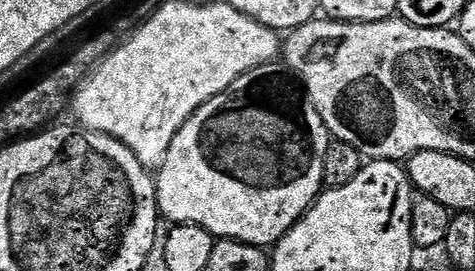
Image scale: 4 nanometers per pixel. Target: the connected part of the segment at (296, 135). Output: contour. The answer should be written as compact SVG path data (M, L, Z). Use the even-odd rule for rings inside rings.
M284 65L257 66L239 76L222 94L207 100L171 140L167 160L155 174L160 217L170 224L203 228L217 240L230 238L272 248L322 194L323 156L327 156L330 141L323 116L300 81Z

